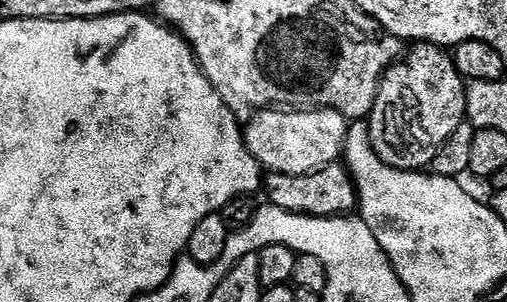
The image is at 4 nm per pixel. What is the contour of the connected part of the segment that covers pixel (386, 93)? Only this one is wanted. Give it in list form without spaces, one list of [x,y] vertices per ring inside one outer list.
[[[418,43],[406,61],[391,64],[378,85],[376,103],[368,118],[370,142],[386,165],[422,171],[433,166],[436,151],[456,127],[467,120],[467,82],[456,71],[454,58],[441,45]]]

